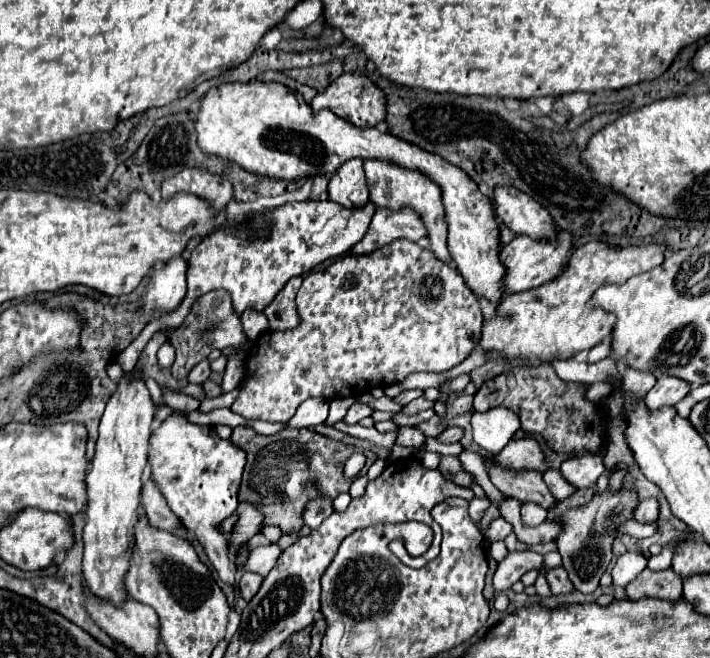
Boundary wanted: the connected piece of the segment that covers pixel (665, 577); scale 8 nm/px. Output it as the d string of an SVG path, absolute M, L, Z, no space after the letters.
M645 569L633 583L625 587L625 591L627 591L627 599L631 601L651 597L651 599L665 599L673 603L683 597L683 581L671 569L665 571Z

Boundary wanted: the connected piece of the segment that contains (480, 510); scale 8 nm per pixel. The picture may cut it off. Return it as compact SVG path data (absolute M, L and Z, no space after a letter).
M475 497L471 503L469 503L469 515L471 515L471 519L475 521L475 523L480 523L485 510L491 505L488 497L478 498Z

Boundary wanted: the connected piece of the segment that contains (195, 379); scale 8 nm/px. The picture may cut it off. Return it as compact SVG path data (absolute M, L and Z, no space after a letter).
M205 359L193 367L193 371L189 373L187 379L189 379L189 383L203 383L209 379L209 375L211 375L211 367L209 367L209 361Z

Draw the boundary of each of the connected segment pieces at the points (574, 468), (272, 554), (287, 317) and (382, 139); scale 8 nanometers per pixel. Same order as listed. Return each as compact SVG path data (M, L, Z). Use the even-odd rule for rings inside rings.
M593 455L583 457L571 457L561 465L561 475L575 487L575 489L587 489L593 487L599 475L605 473L603 459Z
M263 545L263 547L257 547L257 549L253 549L249 553L249 559L245 563L245 569L257 571L261 576L266 577L269 569L275 566L275 561L277 561L279 555L281 555L279 545Z
M293 277L281 293L273 299L269 307L265 307L265 317L269 319L269 329L273 331L287 331L297 327L299 315L297 315L297 305L295 305L295 295L301 287L301 277Z
M237 81L213 87L199 101L195 131L197 143L207 155L237 163L249 173L285 181L307 177L329 179L345 161L353 157L389 161L427 175L441 187L449 227L447 245L457 271L463 275L473 293L483 295L495 305L501 299L505 267L499 261L499 227L493 217L491 199L479 191L477 183L471 181L463 169L447 163L441 155L423 151L421 147L397 139L391 133L381 133L375 127L357 129L329 109L313 113L297 91L281 83L263 81Z

